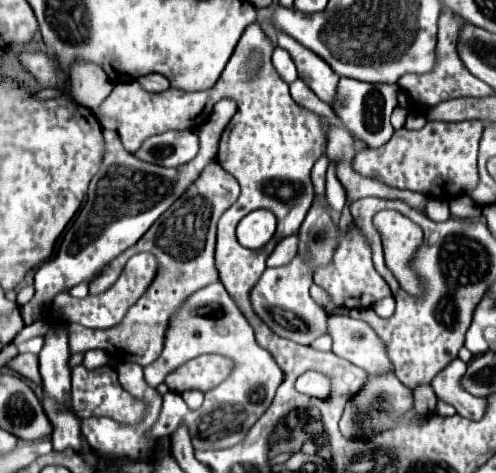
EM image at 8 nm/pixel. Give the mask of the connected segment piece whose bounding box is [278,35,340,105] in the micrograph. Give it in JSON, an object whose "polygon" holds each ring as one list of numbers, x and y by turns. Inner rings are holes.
{"polygon":[[278,35,278,45,286,49,294,59,298,67,298,77,304,79,304,83,308,83,308,87,322,101,332,105,340,77,330,69,330,65,322,57,312,55,312,51,308,51,306,47,300,47,300,43,296,43,294,39,288,39,288,35]]}

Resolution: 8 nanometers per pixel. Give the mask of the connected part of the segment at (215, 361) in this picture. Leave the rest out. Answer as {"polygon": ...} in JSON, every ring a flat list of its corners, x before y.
{"polygon":[[222,355,198,356,192,361,188,361,186,367,176,371,174,375,168,375,166,385,176,393,182,393,186,389,198,389,204,393,210,387,224,381,228,377,230,369,232,369,230,359,224,359]]}

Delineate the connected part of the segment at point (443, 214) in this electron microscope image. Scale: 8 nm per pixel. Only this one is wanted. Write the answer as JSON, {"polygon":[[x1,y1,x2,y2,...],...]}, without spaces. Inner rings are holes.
{"polygon":[[428,197,424,213,426,213,432,221,446,221,446,219,450,217,448,201,446,201,446,199,434,199,434,197]]}

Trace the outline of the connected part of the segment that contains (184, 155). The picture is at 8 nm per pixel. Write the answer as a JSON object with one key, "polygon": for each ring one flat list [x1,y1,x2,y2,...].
{"polygon":[[198,129,166,131,162,135,146,139,142,147,136,151,136,157,162,167,178,167,182,163,192,161,198,149,200,149]]}

